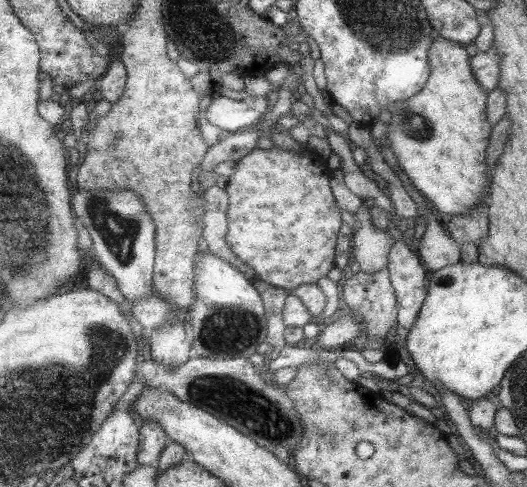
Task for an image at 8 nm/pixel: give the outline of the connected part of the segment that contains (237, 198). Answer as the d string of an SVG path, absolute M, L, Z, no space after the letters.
M276 146L269 149L255 147L235 162L234 172L228 177L224 192L227 194L228 202L225 214L228 226L226 227L226 244L230 246L230 250L238 257L238 260L254 270L255 278L268 283L270 286L284 289L288 291L288 294L291 294L292 290L300 285L306 283L316 284L316 280L320 280L332 268L332 264L334 264L334 246L336 246L336 236L338 236L338 226L340 226L340 214L338 214L338 208L336 208L334 198L330 194L328 170L324 168L324 160L320 155L312 160L308 156L300 156L300 154L294 154L294 152L282 152L282 149Z

